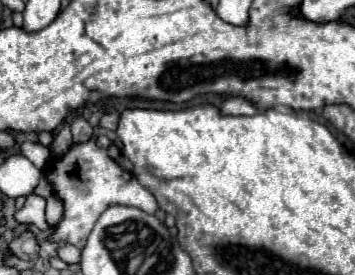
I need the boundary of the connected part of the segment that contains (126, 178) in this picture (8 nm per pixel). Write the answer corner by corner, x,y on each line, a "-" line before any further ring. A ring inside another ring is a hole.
94,140
72,144
60,158
52,156
44,168
46,180
52,184
54,194
62,200
64,214
50,236
50,242
68,242
76,248
86,246
86,238
96,224
98,216
112,204
120,206
136,206
148,214
154,214
158,204
156,198
136,180
132,172
126,172
116,164
114,158
108,156
106,150
98,148

